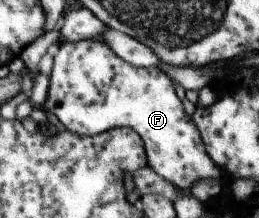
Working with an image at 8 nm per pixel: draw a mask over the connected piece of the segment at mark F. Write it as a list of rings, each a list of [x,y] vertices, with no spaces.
[[[81,40],[81,41],[62,41],[53,50],[53,67],[51,70],[51,75],[49,79],[49,88],[47,91],[47,98],[42,105],[44,110],[49,112],[53,112],[55,116],[59,117],[59,120],[68,128],[69,131],[73,131],[77,133],[79,136],[88,136],[92,137],[95,135],[101,135],[102,132],[111,131],[115,128],[119,127],[127,127],[131,128],[141,138],[141,142],[143,142],[143,150],[145,150],[146,156],[146,165],[163,178],[167,182],[171,183],[174,187],[179,189],[188,190],[190,186],[200,179],[213,180],[221,184],[223,179],[225,179],[224,173],[221,169],[212,162],[211,158],[207,156],[207,152],[205,152],[205,148],[203,146],[203,142],[201,142],[201,138],[199,136],[199,132],[197,132],[197,128],[195,128],[195,124],[193,124],[190,117],[185,114],[184,108],[182,107],[182,102],[175,95],[175,91],[173,91],[173,86],[171,80],[159,70],[157,67],[151,68],[139,68],[135,67],[132,64],[127,64],[127,61],[124,61],[122,57],[115,56],[114,51],[106,45],[103,41],[99,40]]]

